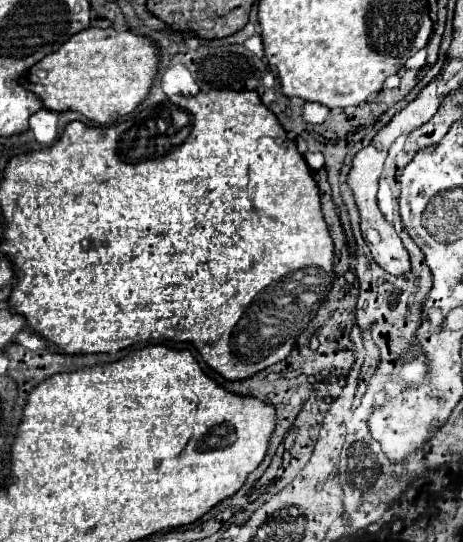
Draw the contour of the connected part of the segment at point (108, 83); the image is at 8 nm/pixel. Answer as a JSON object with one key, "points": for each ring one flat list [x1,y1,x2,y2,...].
{"points":[[88,27,30,67,20,77,20,83,28,91,32,89,48,111,76,111,90,121,106,125,130,115,146,99,158,71,158,59,158,49,148,37,116,31,114,27]]}

